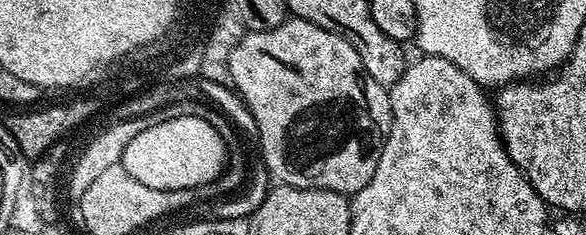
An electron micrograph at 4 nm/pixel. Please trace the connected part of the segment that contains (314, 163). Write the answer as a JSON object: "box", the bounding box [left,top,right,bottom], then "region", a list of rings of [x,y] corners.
{"box":[229,17,391,195],"region":[[[293,17],[271,30],[246,32],[231,51],[229,65],[232,88],[237,88],[257,124],[261,157],[280,184],[352,195],[371,183],[391,131],[391,99],[388,88],[367,75],[363,59],[347,39]]]}

